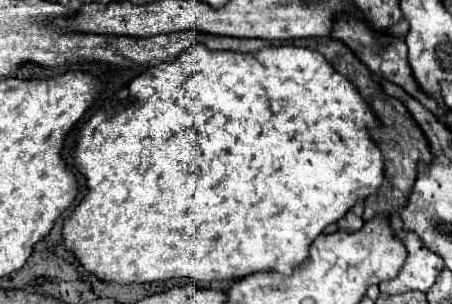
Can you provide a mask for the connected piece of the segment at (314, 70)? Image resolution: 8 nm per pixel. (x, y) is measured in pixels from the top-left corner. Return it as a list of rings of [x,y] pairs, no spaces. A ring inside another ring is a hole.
[[[203,42],[193,44],[191,48],[187,48],[181,52],[181,56],[175,62],[161,62],[149,70],[145,70],[141,76],[133,78],[125,88],[121,88],[119,92],[115,92],[113,96],[109,96],[107,100],[103,100],[99,106],[93,108],[91,118],[79,128],[77,132],[77,140],[75,146],[71,150],[75,168],[85,176],[87,180],[87,194],[83,196],[83,200],[79,202],[79,206],[71,212],[69,220],[65,220],[63,224],[63,248],[73,252],[75,258],[83,264],[83,268],[97,276],[101,282],[117,282],[117,284],[145,284],[145,282],[159,282],[159,280],[167,280],[167,278],[193,278],[199,282],[211,282],[211,280],[231,280],[231,278],[243,278],[249,276],[253,272],[281,272],[281,274],[289,274],[297,268],[297,264],[301,264],[307,256],[309,256],[309,246],[313,244],[313,240],[323,232],[325,226],[337,222],[339,218],[345,216],[345,212],[349,208],[353,208],[355,202],[365,200],[367,196],[375,194],[383,182],[383,156],[381,150],[375,146],[375,142],[369,136],[369,130],[375,130],[379,124],[371,112],[371,108],[363,102],[363,98],[359,96],[359,92],[355,90],[355,86],[343,78],[339,72],[335,72],[331,68],[331,64],[319,54],[319,52],[309,52],[309,48],[297,48],[297,46],[271,46],[271,48],[261,48],[257,52],[251,54],[243,54],[243,52],[231,52],[231,50],[209,50]]]

